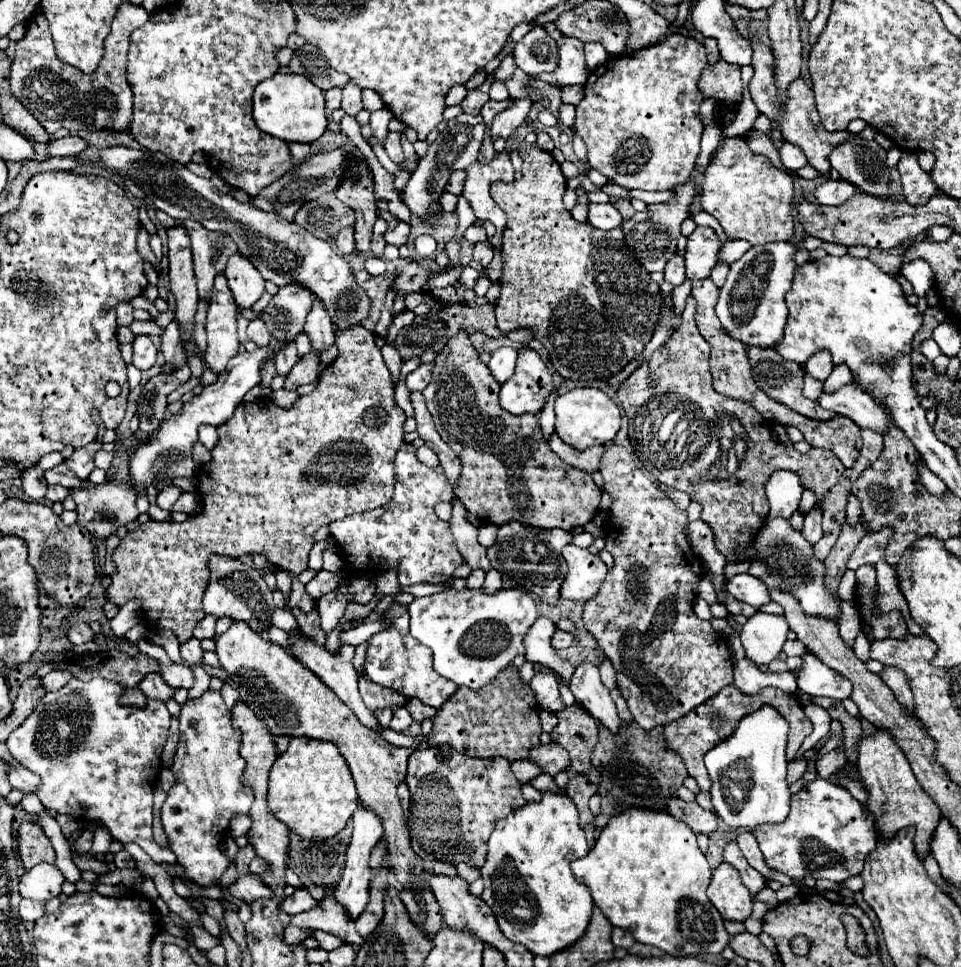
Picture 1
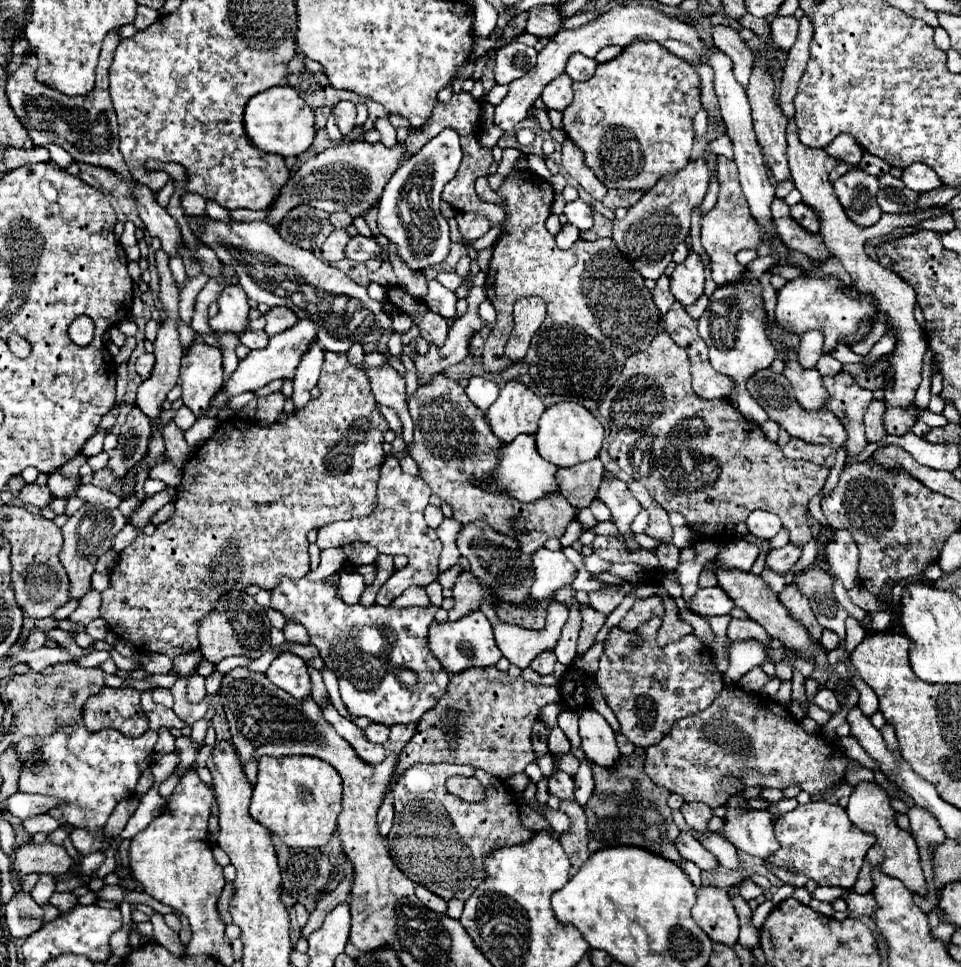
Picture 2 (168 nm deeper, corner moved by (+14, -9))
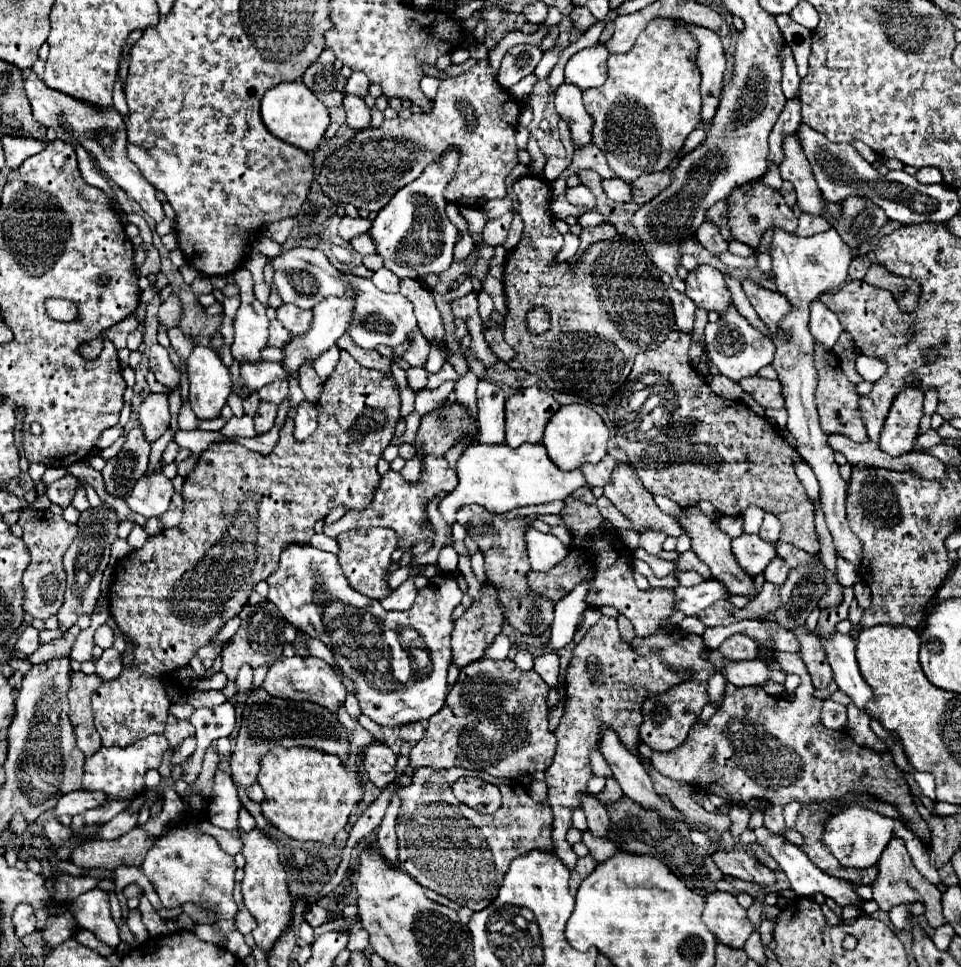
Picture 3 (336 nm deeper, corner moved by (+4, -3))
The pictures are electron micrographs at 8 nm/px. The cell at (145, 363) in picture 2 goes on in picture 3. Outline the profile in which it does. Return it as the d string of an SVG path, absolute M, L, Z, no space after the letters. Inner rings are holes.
M152 344L148 356L150 356L150 368L156 376L156 382L170 390L176 390L180 386L180 370L172 366L166 348L162 348L160 344Z

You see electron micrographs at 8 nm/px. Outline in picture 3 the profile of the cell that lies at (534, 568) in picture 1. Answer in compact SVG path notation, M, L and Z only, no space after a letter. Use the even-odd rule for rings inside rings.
M462 506L456 514L456 522L462 524L472 540L486 550L492 544L492 514L482 506Z

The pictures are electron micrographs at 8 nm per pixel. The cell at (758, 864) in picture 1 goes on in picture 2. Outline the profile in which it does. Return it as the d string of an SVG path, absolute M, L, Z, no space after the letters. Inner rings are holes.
M744 876L740 882L740 894L744 896L744 900L752 900L752 898L758 898L760 894L764 894L764 888L754 884L750 876Z

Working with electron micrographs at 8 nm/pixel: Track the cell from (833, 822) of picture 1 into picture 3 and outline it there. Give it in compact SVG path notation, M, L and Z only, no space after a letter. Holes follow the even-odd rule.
M850 806L842 812L838 812L836 816L832 816L826 824L824 824L824 834L822 834L822 840L824 844L830 848L830 852L840 860L842 866L852 866L852 868L870 868L872 864L878 862L880 854L884 852L884 848L888 846L888 842L898 836L904 840L906 848L908 848L908 854L912 856L912 862L914 866L918 868L918 872L928 880L932 882L934 886L940 884L940 876L938 876L938 870L930 866L930 860L928 860L928 852L926 848L922 846L922 842L918 838L914 838L914 834L902 826L900 820L894 820L894 818L888 818L888 816L882 816L870 808L862 808L862 806Z

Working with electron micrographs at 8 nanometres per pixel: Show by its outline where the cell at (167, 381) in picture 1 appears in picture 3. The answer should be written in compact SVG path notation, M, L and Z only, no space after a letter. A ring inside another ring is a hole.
M134 424L134 428L126 432L122 450L114 458L106 460L106 466L100 472L106 484L106 492L118 498L126 498L126 494L130 494L134 488L134 482L146 474L148 454L150 442L144 440L140 424Z

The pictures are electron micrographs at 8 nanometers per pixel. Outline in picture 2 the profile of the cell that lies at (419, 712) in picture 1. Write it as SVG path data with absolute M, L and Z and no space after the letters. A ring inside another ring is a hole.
M394 724L390 728L390 740L392 742L408 742L416 732L416 724Z

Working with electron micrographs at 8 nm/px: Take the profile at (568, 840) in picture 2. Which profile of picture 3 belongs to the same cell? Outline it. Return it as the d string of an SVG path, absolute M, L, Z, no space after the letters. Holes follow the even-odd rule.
M592 856L578 858L578 864L576 864L576 868L574 868L572 876L570 876L570 894L572 894L572 896L576 894L576 890L578 890L580 882L582 882L588 874L592 874L592 872L594 872L594 868L596 868L596 860L594 860Z

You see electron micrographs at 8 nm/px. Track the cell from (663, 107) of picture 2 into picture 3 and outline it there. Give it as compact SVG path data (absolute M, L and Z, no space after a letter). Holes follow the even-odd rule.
M658 18L646 24L630 52L610 54L606 84L584 92L584 106L594 118L594 144L604 152L610 168L624 182L632 182L642 174L666 170L670 162L678 158L688 134L700 124L702 72L698 70L696 54L696 38L678 20Z

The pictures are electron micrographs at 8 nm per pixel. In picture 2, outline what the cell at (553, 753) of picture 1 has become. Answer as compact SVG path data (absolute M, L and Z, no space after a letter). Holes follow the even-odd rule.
M556 770L556 772L552 772L552 776L548 776L548 790L550 790L550 794L556 794L560 800L574 798L574 782L562 770Z

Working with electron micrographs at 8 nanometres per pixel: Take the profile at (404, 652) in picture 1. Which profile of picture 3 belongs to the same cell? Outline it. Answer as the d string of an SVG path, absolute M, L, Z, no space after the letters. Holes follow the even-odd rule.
M286 546L280 556L280 566L270 574L268 600L276 604L282 616L310 638L320 638L334 654L334 660L344 674L356 684L356 698L362 714L372 718L380 726L404 726L410 722L428 720L436 714L446 700L448 684L446 674L450 666L450 634L452 634L452 612L461 603L463 593L456 580L448 574L434 576L422 590L418 590L416 602L406 612L386 612L378 600L366 598L356 592L342 574L338 558L334 554L316 550L312 546Z

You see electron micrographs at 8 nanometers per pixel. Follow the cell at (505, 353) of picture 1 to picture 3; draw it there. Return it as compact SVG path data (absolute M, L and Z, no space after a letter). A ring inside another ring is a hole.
M490 380L478 382L478 442L504 444L504 392Z

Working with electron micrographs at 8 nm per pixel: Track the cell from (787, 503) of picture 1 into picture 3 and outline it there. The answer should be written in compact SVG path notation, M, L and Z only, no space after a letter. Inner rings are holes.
M766 514L758 536L760 538L766 538L766 542L776 542L778 540L778 534L780 534L780 526L782 524L780 524L780 520L774 514Z

